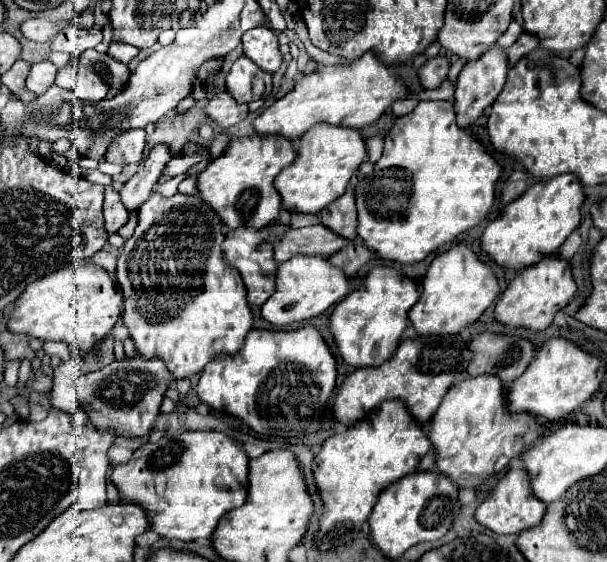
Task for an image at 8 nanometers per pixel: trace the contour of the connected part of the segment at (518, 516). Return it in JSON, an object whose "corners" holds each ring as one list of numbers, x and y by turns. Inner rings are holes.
{"corners":[[518,468,518,470,508,470,506,476,492,490,492,494,476,508,476,520,496,534,518,534,526,528,538,526,544,512,546,512,546,504,532,496,526,470]]}

